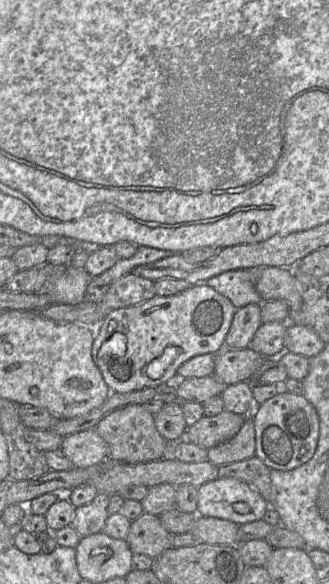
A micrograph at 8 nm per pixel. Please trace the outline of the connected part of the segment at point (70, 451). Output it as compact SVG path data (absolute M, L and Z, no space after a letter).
M95 428L63 437L60 450L73 468L87 468L108 459L108 446Z

